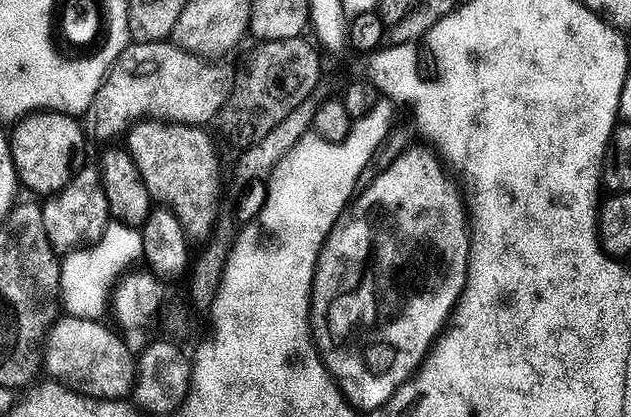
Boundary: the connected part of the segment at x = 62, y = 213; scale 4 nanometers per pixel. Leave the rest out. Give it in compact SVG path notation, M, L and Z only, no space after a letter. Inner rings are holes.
M100 167L80 168L74 171L73 179L61 192L44 201L43 226L47 226L47 238L59 254L76 252L88 245L94 245L103 238L105 228L111 223L107 194L103 190Z

